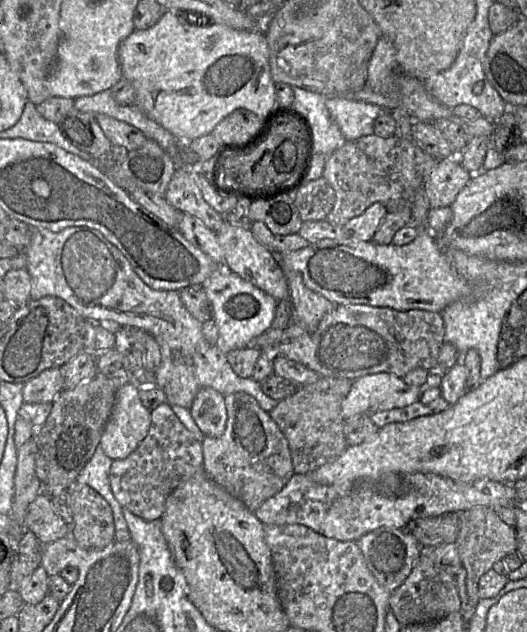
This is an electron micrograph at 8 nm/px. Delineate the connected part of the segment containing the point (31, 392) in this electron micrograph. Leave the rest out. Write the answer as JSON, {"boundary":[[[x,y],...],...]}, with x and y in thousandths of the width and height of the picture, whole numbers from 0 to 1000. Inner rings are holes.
{"boundary":[[[95,582],[46,608],[44,634],[51,639],[99,638],[120,616],[114,582]]]}

